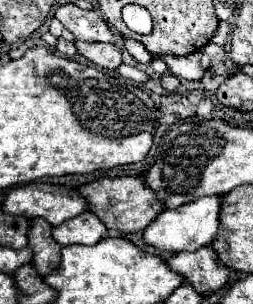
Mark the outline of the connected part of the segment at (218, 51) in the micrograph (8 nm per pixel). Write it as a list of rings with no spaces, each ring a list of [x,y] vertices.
[[[209,42],[209,44],[203,48],[203,52],[211,56],[211,70],[213,70],[215,74],[225,74],[225,70],[227,70],[225,64],[223,64],[223,60],[227,58],[225,48],[223,48],[223,46],[217,46],[217,44],[213,44],[213,42]]]

